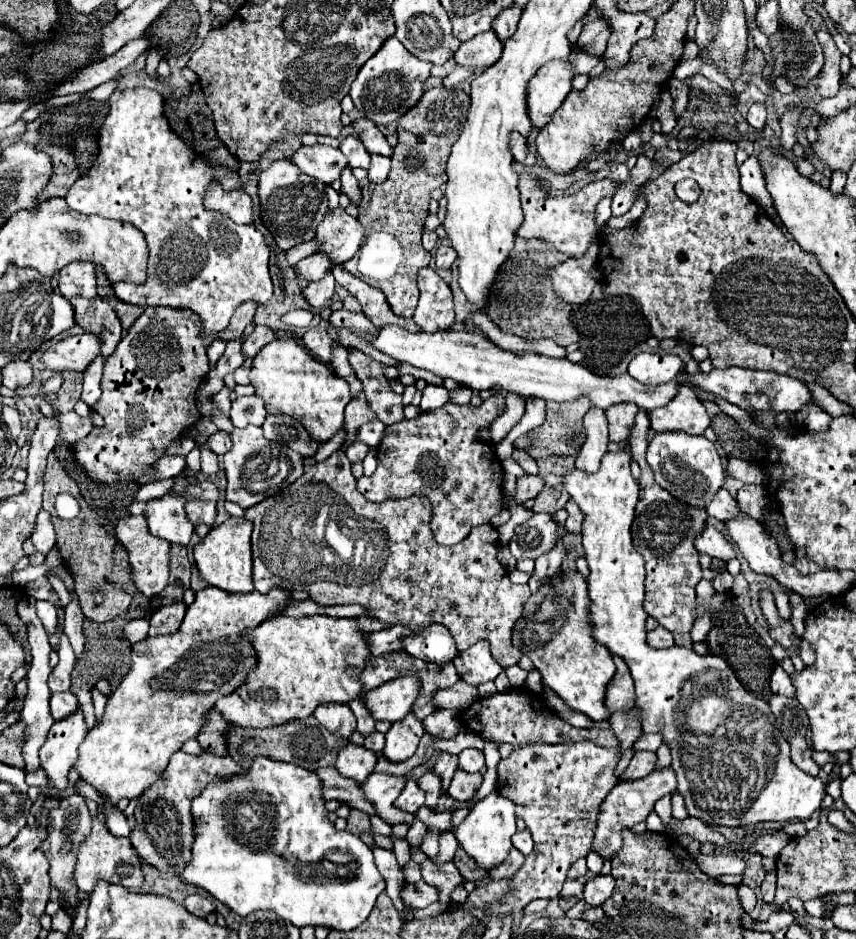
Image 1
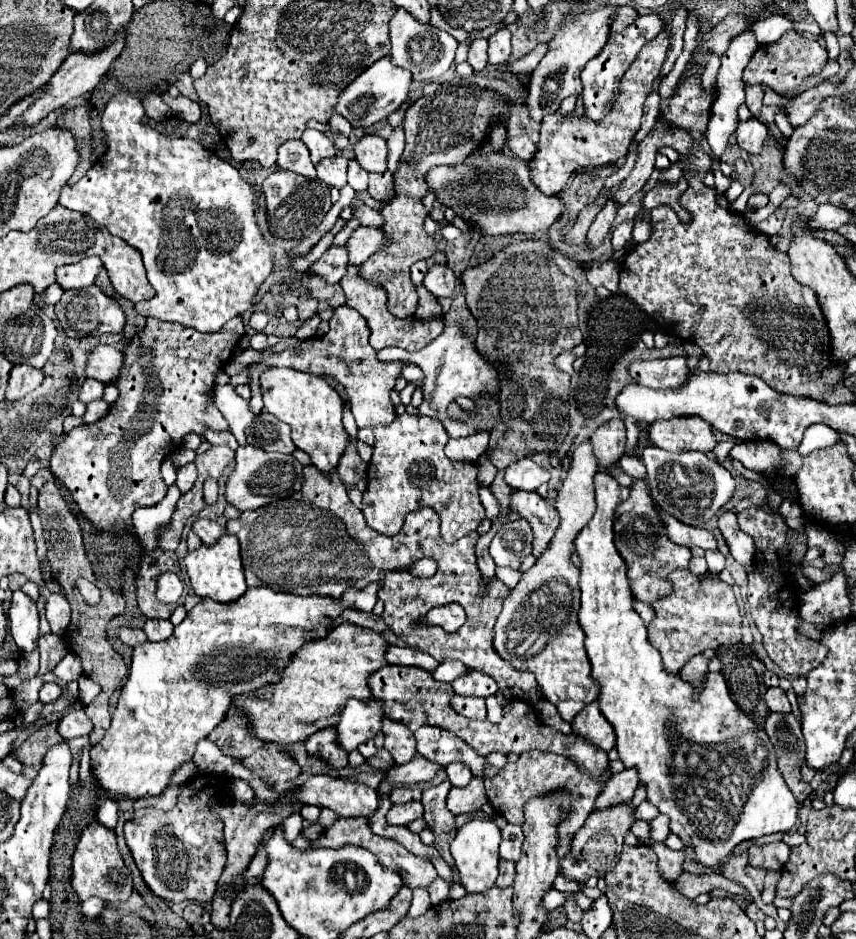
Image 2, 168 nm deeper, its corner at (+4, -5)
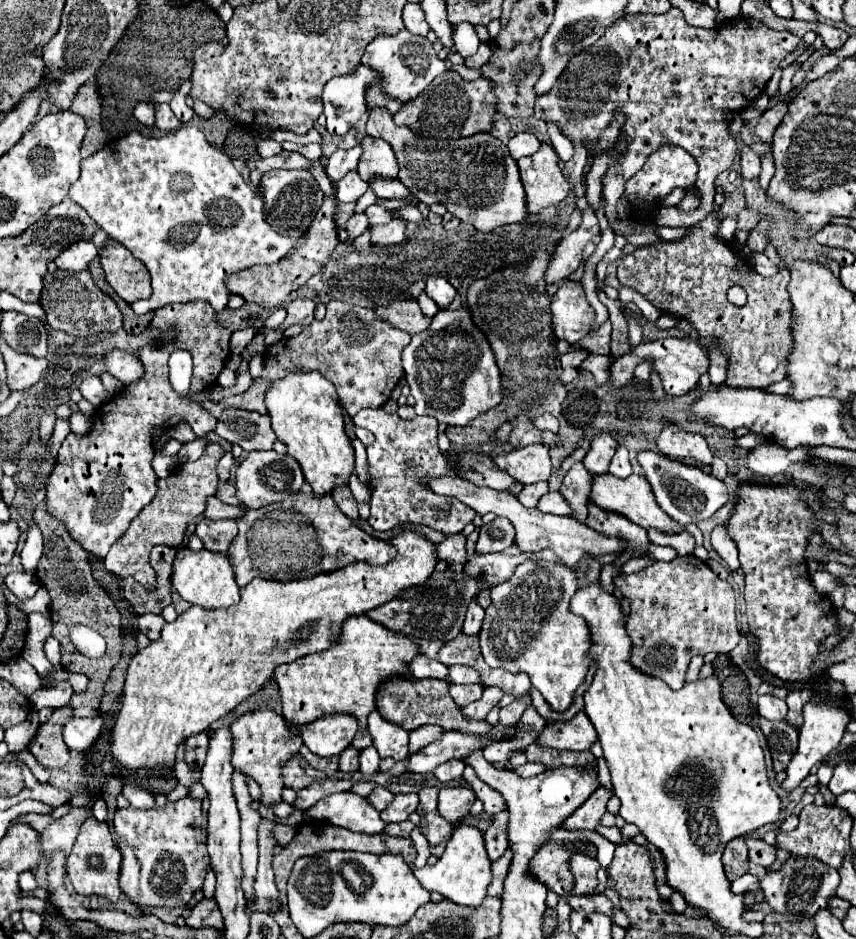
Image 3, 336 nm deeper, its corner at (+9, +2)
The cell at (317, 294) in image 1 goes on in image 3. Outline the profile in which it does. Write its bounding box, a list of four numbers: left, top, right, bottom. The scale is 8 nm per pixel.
[280,299,316,329]

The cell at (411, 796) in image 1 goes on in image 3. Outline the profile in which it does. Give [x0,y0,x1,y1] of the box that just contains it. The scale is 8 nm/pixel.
[380,795,418,823]

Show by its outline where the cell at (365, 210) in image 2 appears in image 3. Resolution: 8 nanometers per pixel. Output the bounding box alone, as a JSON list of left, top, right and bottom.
[366,205,392,225]

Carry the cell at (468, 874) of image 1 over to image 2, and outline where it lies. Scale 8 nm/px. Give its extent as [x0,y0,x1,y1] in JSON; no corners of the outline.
[423,780,455,864]

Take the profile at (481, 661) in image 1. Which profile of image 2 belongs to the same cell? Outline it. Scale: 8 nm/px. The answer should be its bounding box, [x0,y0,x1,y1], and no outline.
[451,670,499,696]

